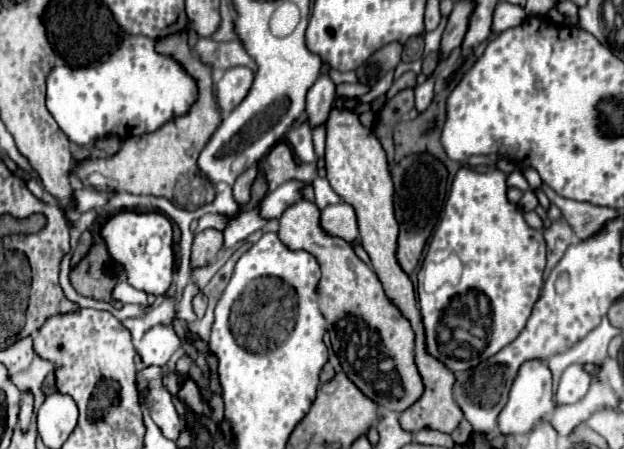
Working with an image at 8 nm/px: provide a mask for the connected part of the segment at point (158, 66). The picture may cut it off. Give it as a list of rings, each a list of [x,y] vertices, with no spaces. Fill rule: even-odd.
[[[144,35],[124,39],[114,53],[110,53],[96,65],[88,67],[54,65],[46,77],[46,109],[58,123],[60,131],[76,145],[88,145],[106,135],[136,137],[158,131],[168,121],[186,115],[190,107],[196,103],[196,99],[198,99],[196,79],[174,57],[158,53],[154,49],[154,41]]]

